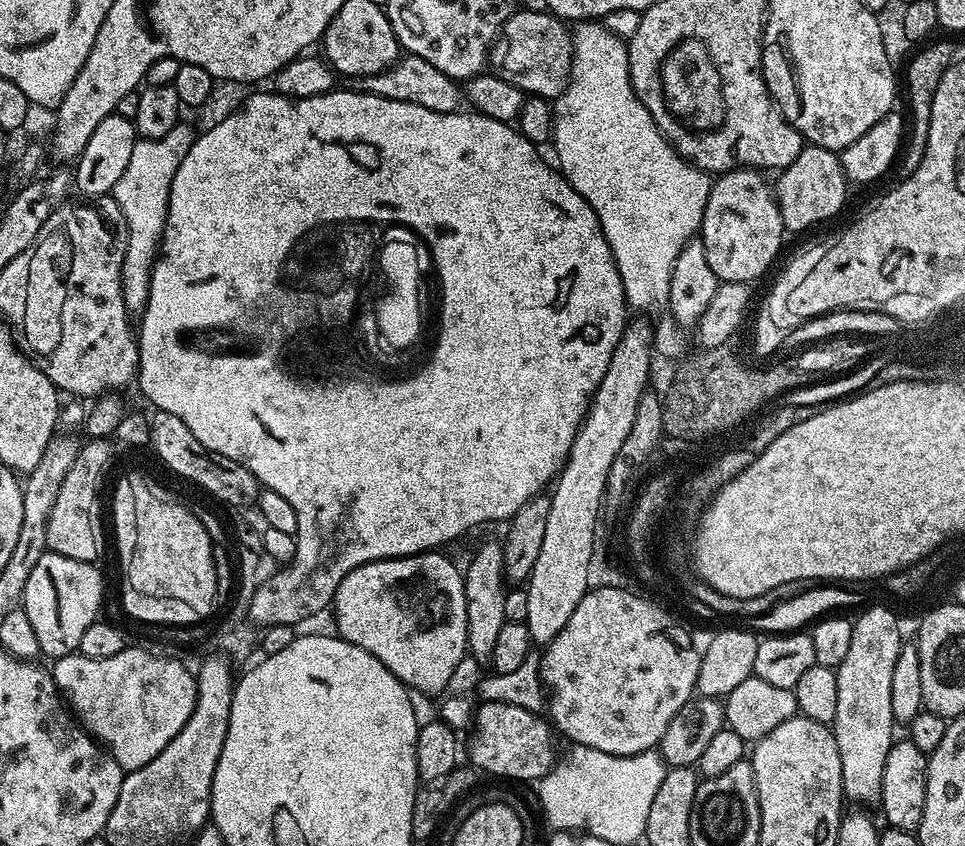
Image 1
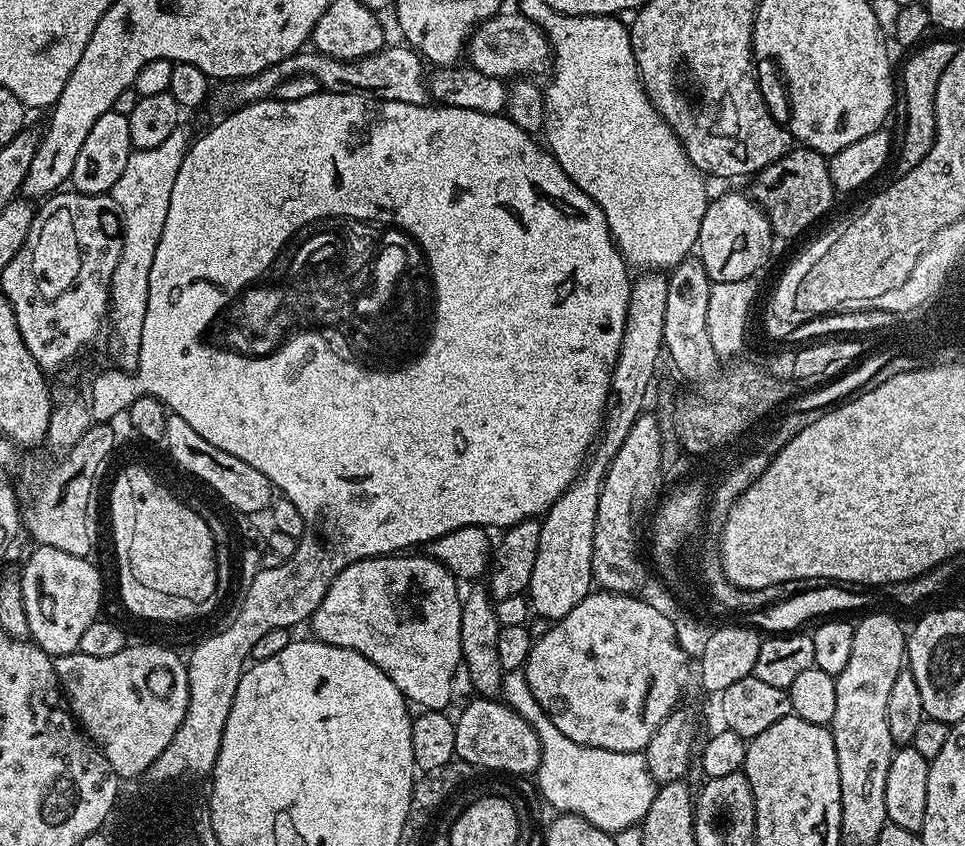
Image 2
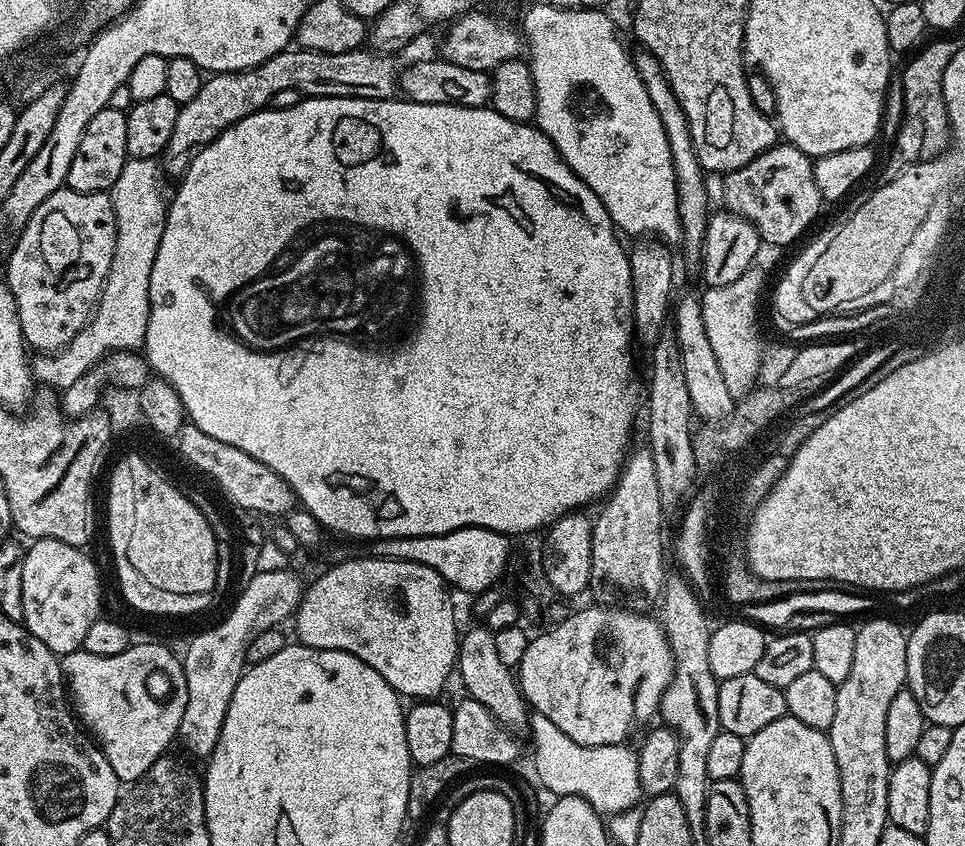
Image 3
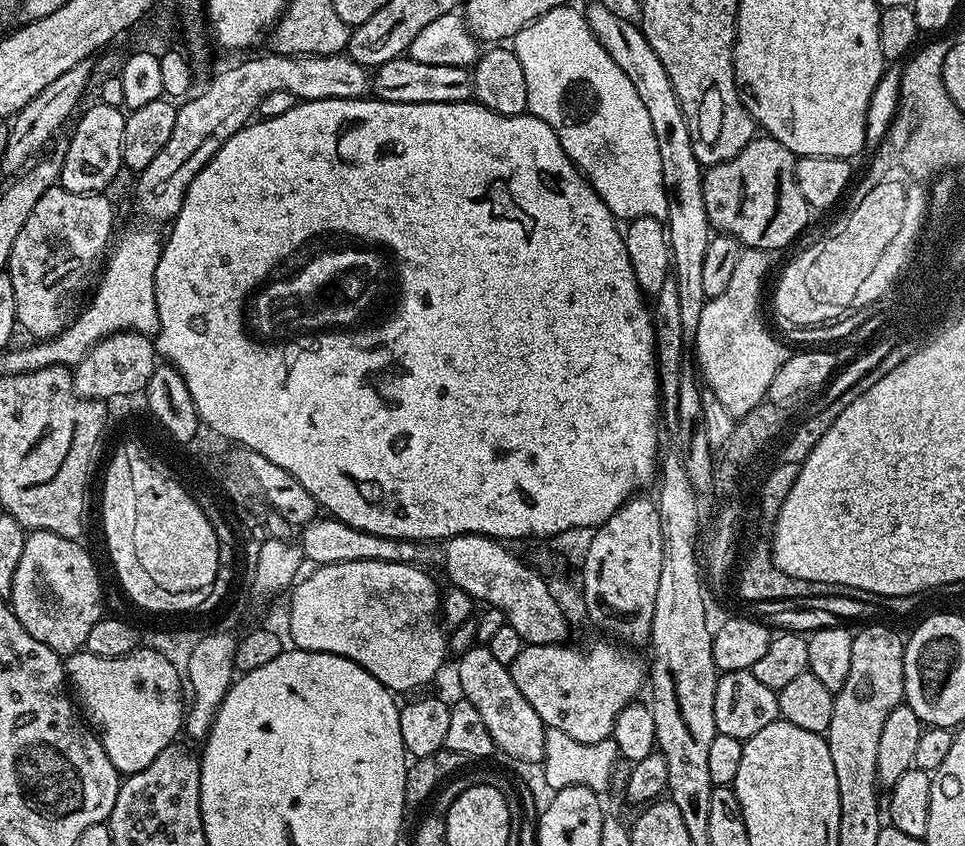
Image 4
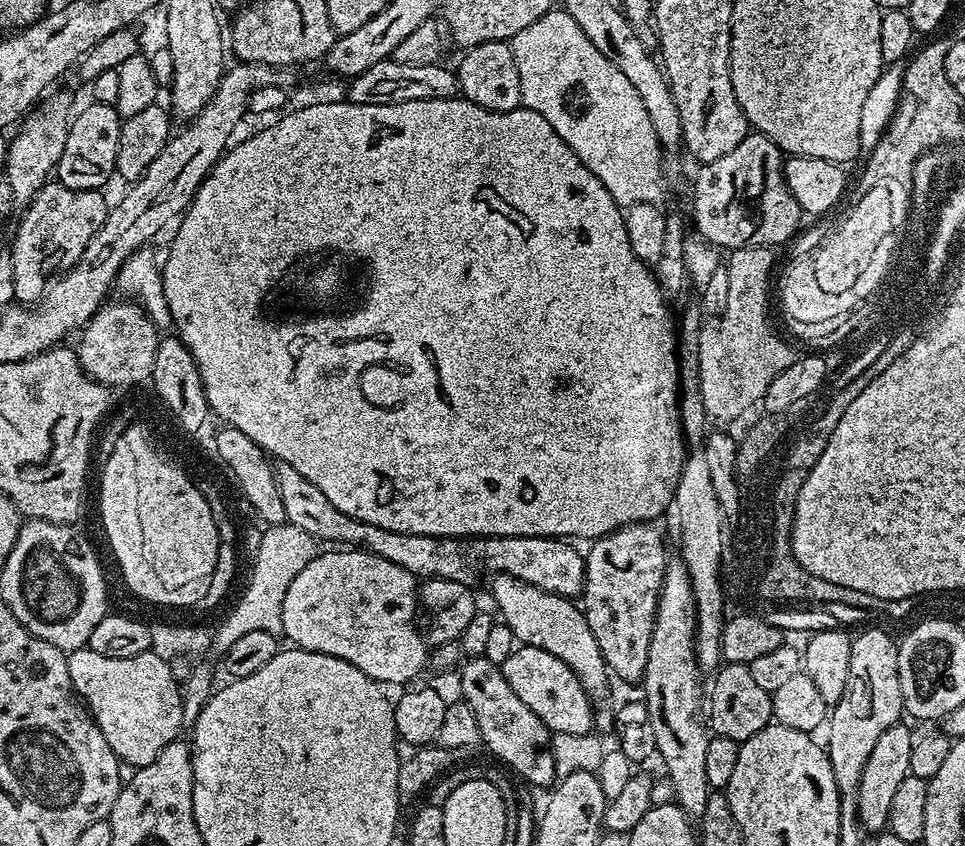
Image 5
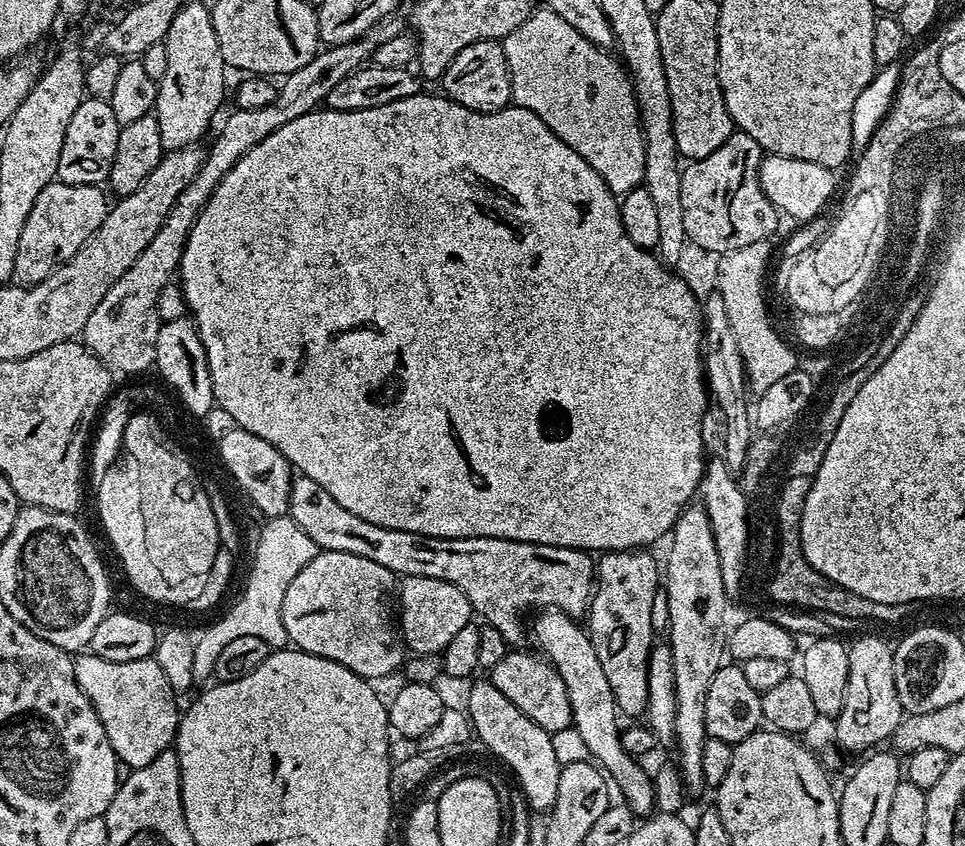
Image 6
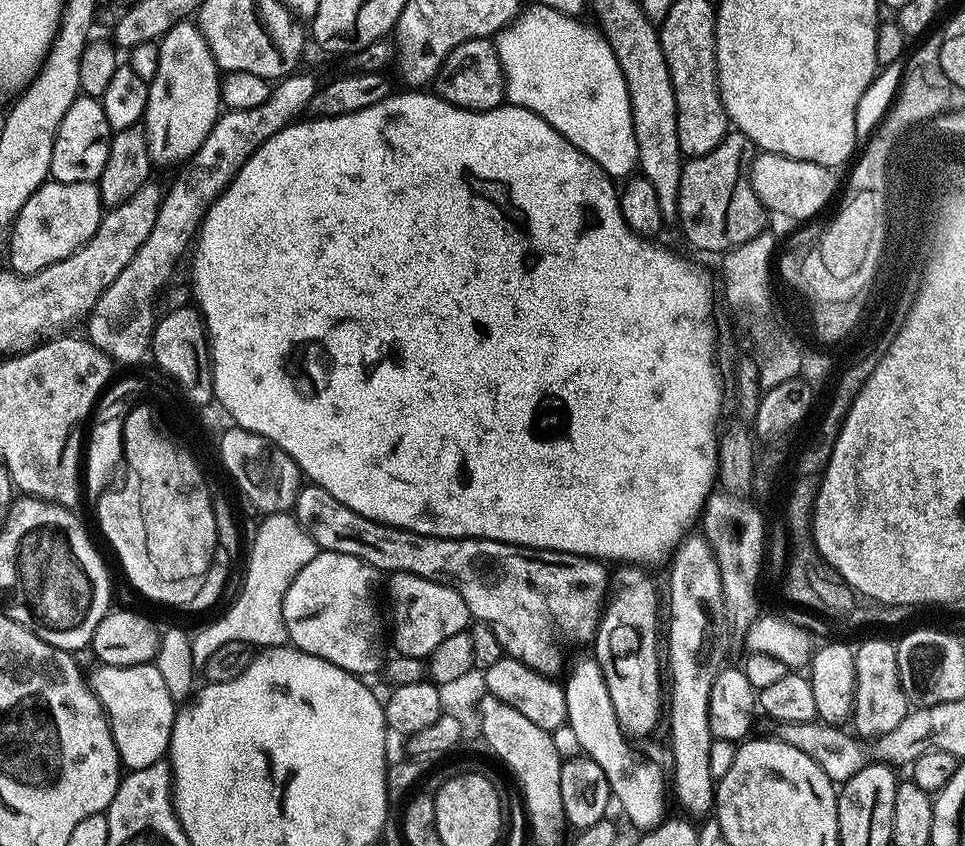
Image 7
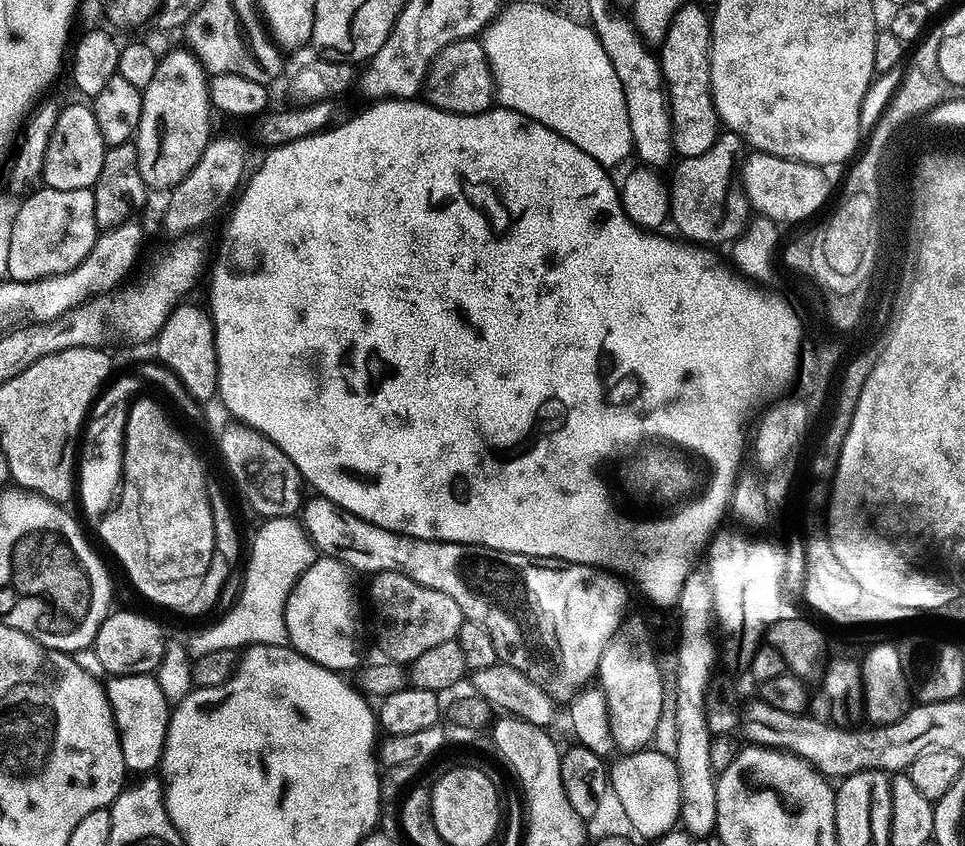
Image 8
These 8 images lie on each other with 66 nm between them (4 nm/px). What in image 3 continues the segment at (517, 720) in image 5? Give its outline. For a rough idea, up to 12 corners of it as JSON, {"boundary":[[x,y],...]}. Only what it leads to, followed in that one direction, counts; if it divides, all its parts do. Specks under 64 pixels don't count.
{"boundary":[[476,623],[458,640],[463,691],[505,728],[529,723],[513,669]]}

